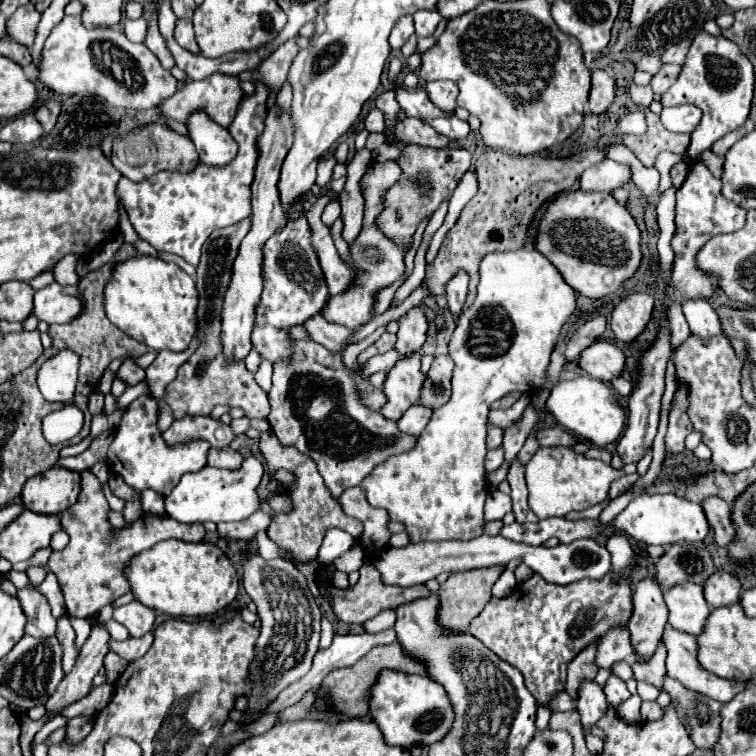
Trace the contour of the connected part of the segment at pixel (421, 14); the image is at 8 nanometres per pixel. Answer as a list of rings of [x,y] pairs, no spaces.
[[[418,10],[414,14],[414,26],[416,26],[416,34],[418,36],[430,36],[438,22],[442,20],[442,16],[436,10]]]

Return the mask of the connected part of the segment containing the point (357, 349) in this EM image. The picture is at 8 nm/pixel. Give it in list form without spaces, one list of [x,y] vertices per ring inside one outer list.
[[[381,326],[375,330],[371,335],[369,335],[364,340],[358,342],[357,344],[349,345],[345,348],[346,351],[343,353],[343,363],[347,368],[353,368],[356,363],[358,355],[364,351],[367,347],[375,343],[382,334],[386,331],[385,326]]]

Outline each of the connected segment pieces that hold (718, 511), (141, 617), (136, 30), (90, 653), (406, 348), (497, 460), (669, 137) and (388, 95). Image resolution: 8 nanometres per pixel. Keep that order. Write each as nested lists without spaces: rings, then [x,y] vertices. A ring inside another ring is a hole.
[[[708,496],[702,502],[702,508],[704,508],[704,514],[706,514],[706,520],[708,520],[710,528],[714,530],[716,544],[718,546],[726,546],[732,540],[732,534],[734,534],[732,524],[730,524],[730,518],[728,518],[730,506],[722,498]]]
[[[136,600],[114,610],[114,620],[126,626],[130,636],[144,636],[146,632],[150,632],[154,628],[154,618],[156,612]]]
[[[146,18],[140,20],[126,20],[124,22],[124,34],[132,40],[132,42],[146,42],[146,34],[148,34],[148,22]]]
[[[100,626],[92,628],[92,634],[86,640],[86,644],[82,646],[72,672],[60,682],[60,686],[56,688],[56,694],[52,694],[52,700],[48,700],[46,704],[48,712],[52,710],[60,712],[64,706],[84,698],[90,692],[92,678],[102,668],[102,660],[108,652],[108,640],[110,636],[104,628]]]
[[[418,306],[412,308],[408,314],[404,314],[398,322],[400,322],[400,330],[398,330],[396,350],[398,350],[400,358],[406,358],[422,348],[422,344],[426,340],[428,322],[424,318],[424,310]]]
[[[502,446],[488,450],[488,454],[486,454],[486,472],[496,470],[502,464],[502,460],[504,460],[504,448]]]
[[[646,110],[646,124],[648,124],[648,130],[644,134],[640,136],[628,134],[622,140],[624,146],[628,146],[644,166],[654,166],[656,156],[660,152],[674,152],[674,154],[686,152],[690,144],[690,134],[674,134],[664,130],[658,116],[650,110]]]
[[[388,88],[384,90],[378,98],[376,98],[376,106],[386,114],[386,132],[396,124],[396,112],[400,108],[398,100],[396,100],[396,90]]]

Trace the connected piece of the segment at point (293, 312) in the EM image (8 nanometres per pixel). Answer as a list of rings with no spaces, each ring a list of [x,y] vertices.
[[[304,214],[298,220],[288,220],[282,232],[268,238],[268,242],[262,248],[262,256],[264,290],[256,306],[252,348],[262,356],[262,360],[276,364],[280,360],[292,358],[294,354],[294,338],[288,330],[320,314],[328,304],[330,294],[320,260],[316,256],[316,248],[312,246],[312,230]]]

